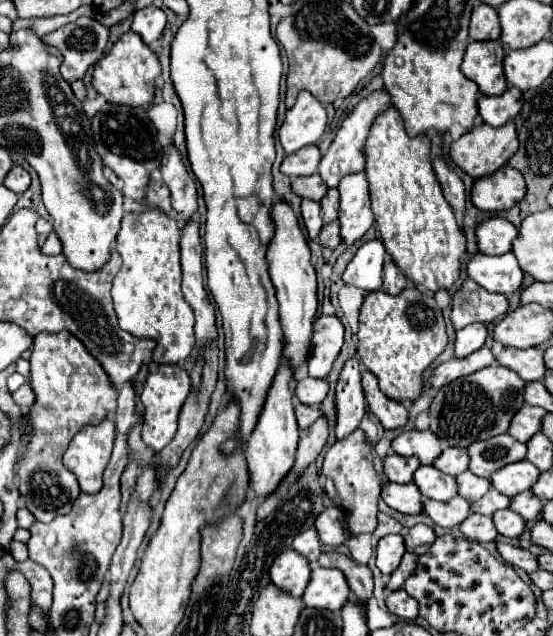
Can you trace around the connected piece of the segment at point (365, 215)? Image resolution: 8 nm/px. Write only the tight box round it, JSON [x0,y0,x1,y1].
[337,171,375,247]

